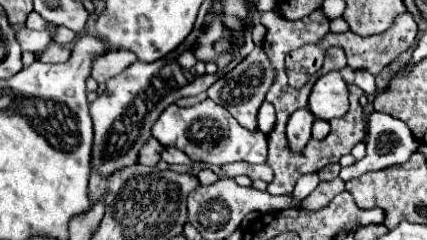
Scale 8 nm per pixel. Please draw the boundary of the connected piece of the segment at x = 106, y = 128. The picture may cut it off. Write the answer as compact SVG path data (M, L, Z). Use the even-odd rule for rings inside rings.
M159 59L153 63L137 61L131 67L127 67L121 75L107 81L107 89L111 95L101 93L89 107L95 127L95 143L93 143L93 169L97 169L103 175L111 175L113 171L121 167L129 167L137 163L137 151L141 145L151 137L151 125L157 121L161 111L175 103L179 97L187 95L199 95L201 91L207 91L225 71L219 71L215 75L195 75L193 81L185 83L183 87L177 83L177 79L171 75L163 75L163 67L169 65L169 59Z

